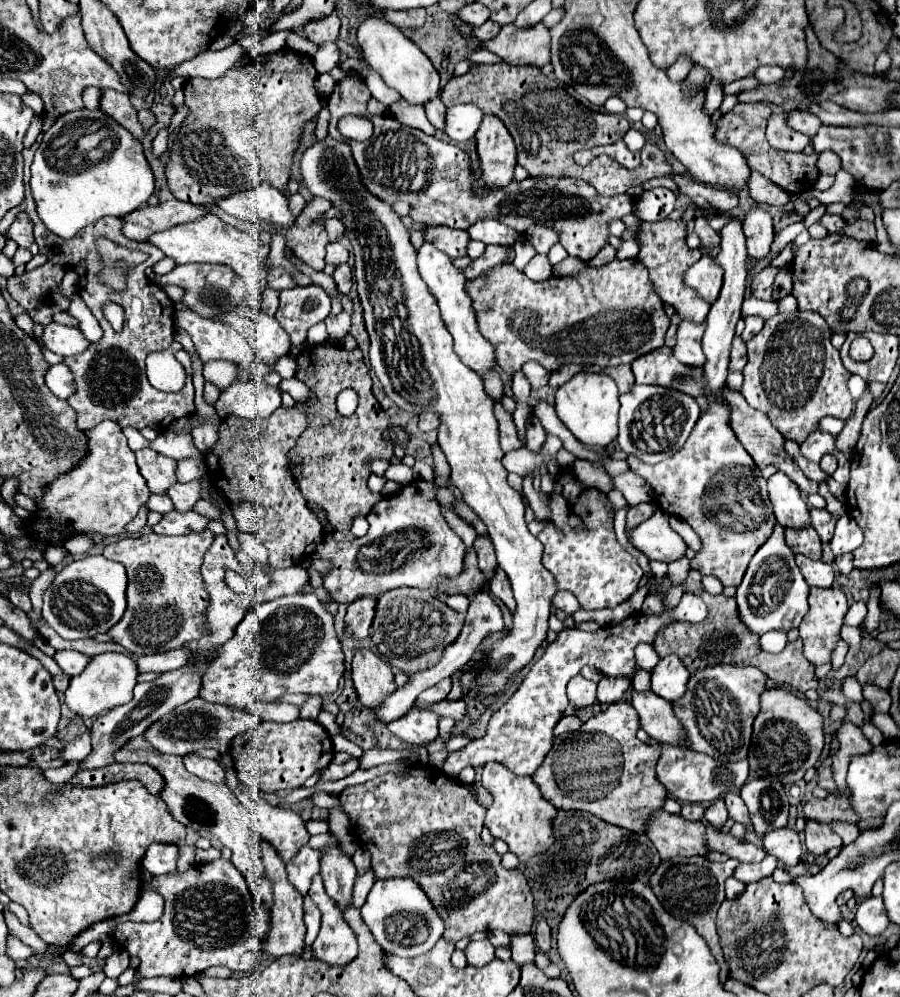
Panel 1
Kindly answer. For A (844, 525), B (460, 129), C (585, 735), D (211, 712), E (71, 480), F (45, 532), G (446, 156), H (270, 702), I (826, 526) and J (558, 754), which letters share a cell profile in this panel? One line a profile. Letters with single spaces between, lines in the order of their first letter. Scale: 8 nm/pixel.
A
B
C J
D
E F
G
H
I

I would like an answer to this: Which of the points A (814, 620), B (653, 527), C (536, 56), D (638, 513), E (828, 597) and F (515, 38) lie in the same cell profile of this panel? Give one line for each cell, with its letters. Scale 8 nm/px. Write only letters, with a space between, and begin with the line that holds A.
A E
B
C F
D

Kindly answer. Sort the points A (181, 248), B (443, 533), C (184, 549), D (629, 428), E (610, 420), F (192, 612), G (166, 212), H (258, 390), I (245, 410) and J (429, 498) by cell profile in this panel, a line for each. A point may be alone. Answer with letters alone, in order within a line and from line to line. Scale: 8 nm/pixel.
A
B J
C F
D
E
G
H I

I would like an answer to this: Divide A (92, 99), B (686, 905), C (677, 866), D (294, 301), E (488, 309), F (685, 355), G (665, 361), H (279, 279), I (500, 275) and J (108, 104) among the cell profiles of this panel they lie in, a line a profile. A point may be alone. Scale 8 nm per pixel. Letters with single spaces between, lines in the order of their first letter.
A
B C
D
E I
F
G
H
J

